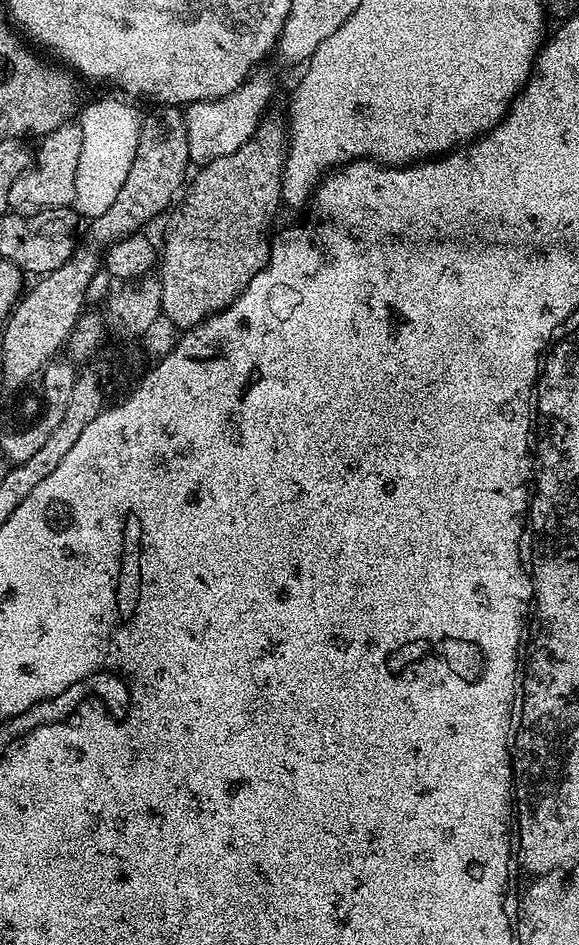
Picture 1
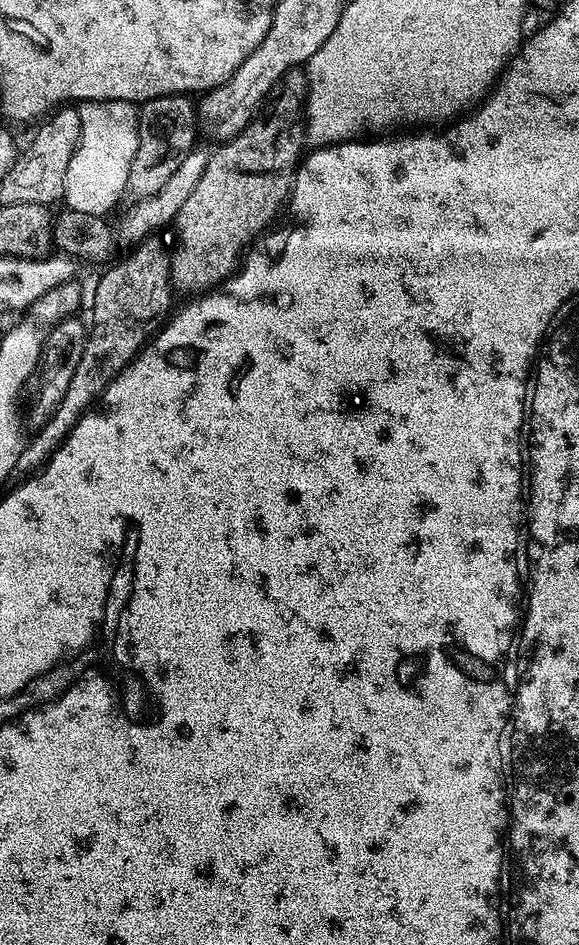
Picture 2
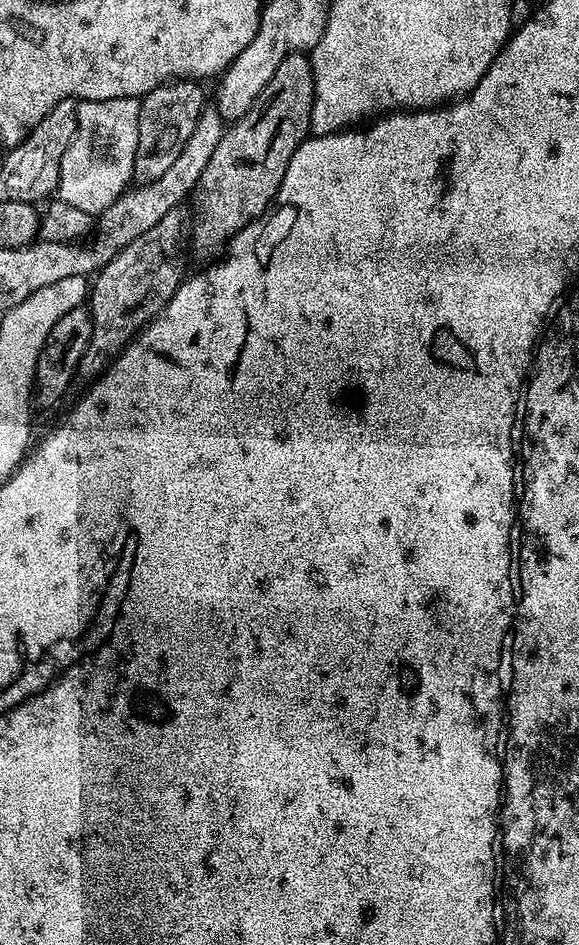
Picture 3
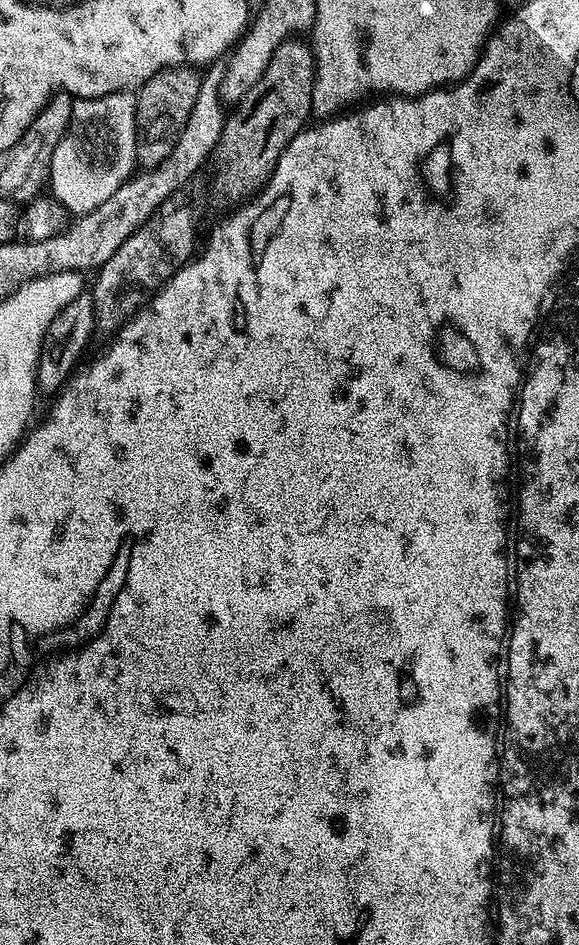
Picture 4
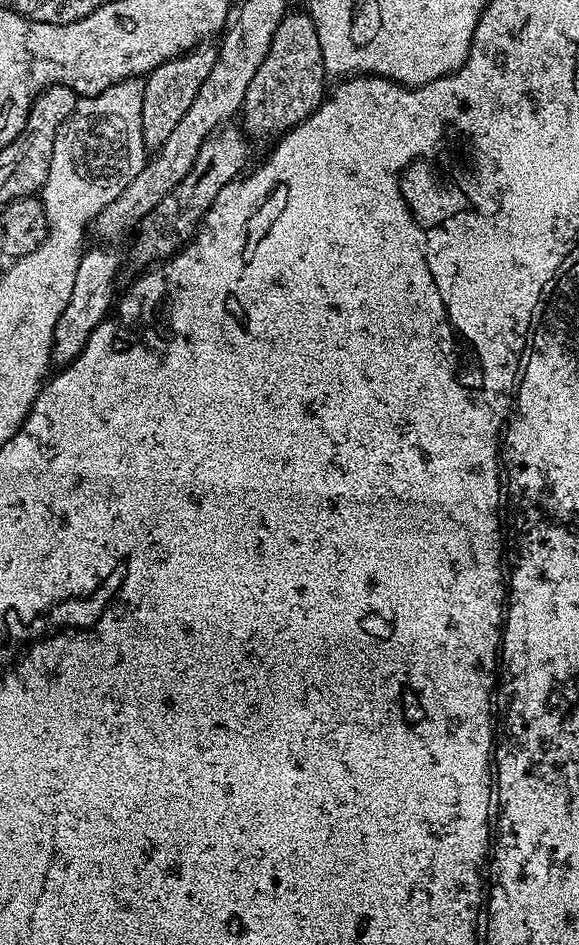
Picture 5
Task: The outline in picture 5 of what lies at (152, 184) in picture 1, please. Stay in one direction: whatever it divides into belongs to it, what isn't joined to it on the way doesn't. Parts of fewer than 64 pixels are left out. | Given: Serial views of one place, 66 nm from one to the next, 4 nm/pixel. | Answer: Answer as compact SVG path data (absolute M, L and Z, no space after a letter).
M200 41L195 49L174 59L168 59L162 66L156 67L154 71L147 74L142 98L143 140L147 149L155 150L170 138L171 131L197 97L201 82L213 69L218 52L219 47L213 41Z

